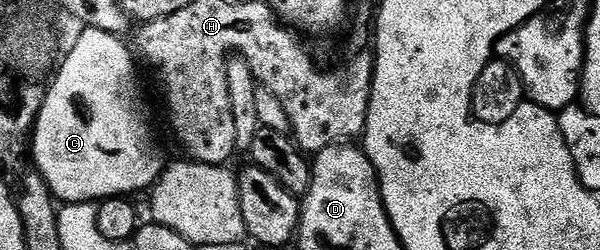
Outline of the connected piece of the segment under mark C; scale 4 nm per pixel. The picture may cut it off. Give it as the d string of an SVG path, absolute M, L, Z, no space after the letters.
M90 28L83 32L73 43L64 66L62 61L55 70L44 95L44 106L40 108L36 128L32 130L30 156L36 162L36 170L46 179L52 196L60 203L99 203L106 197L136 195L132 193L139 189L151 190L166 168L164 153L144 114L144 97L140 94L137 58L133 50L128 50L117 34Z

